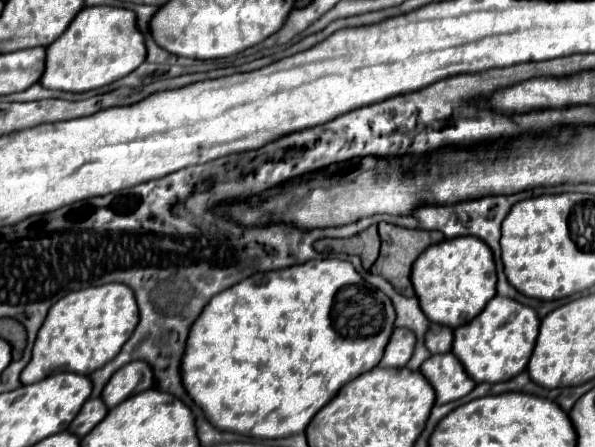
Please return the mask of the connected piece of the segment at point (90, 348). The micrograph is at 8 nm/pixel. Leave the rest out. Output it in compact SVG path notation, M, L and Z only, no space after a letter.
M108 283L68 293L48 311L48 317L38 331L32 359L20 375L22 385L42 381L48 375L62 371L72 371L80 375L94 373L118 355L136 325L138 305L132 289L128 289L128 285L124 283Z

